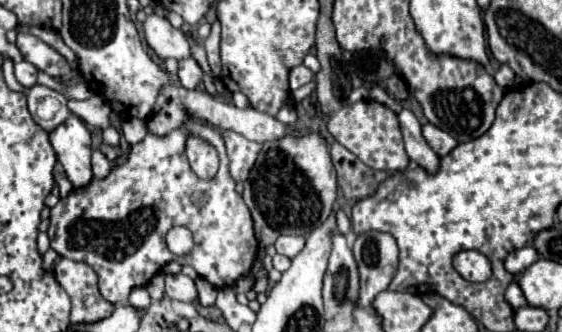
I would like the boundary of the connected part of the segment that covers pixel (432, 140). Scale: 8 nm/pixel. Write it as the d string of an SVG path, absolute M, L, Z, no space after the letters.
M425 124L423 126L423 136L427 140L427 144L439 154L439 156L447 156L455 146L457 146L457 140L451 138L447 132L443 132L441 128L433 126L433 124Z

